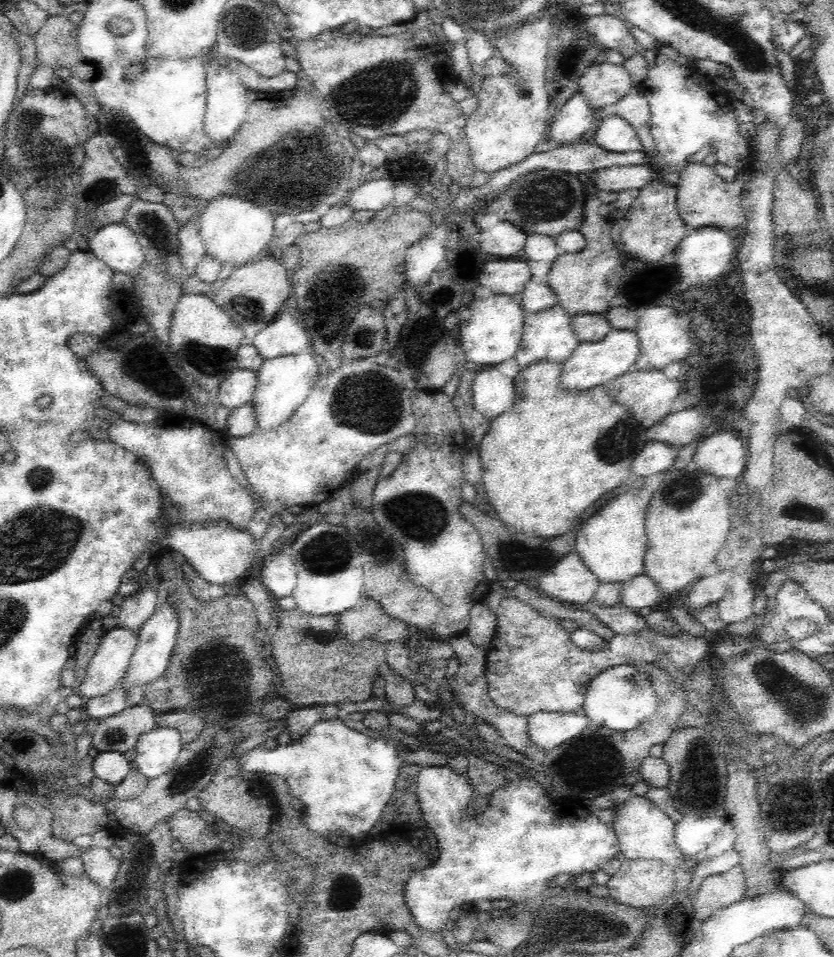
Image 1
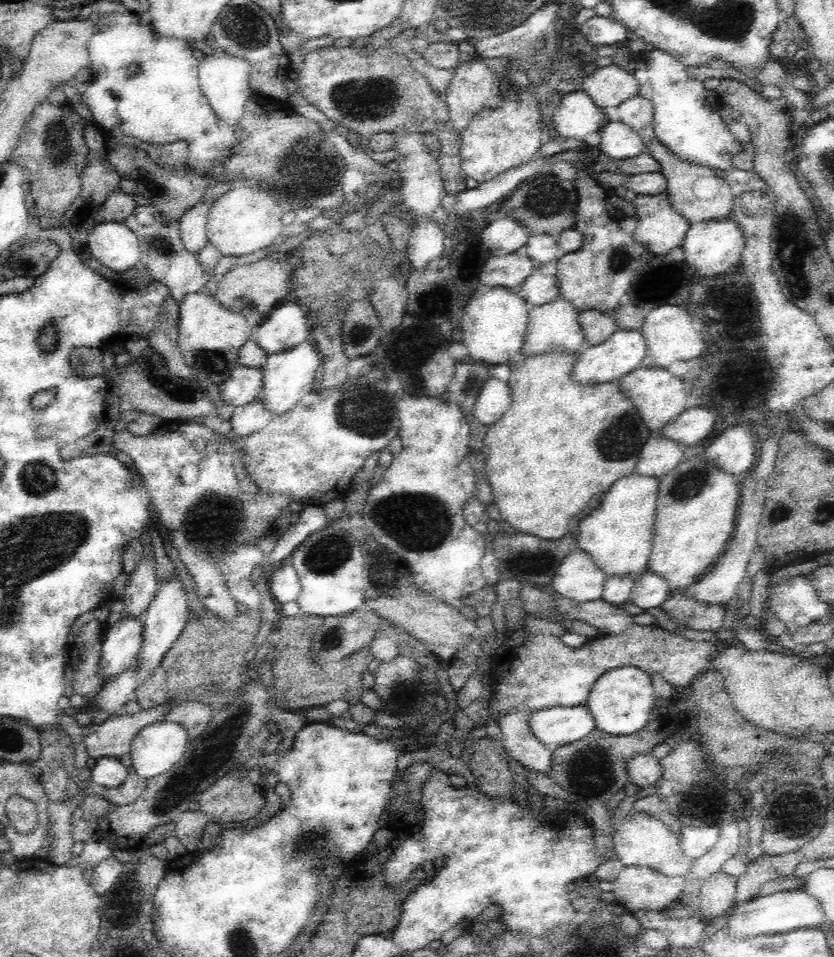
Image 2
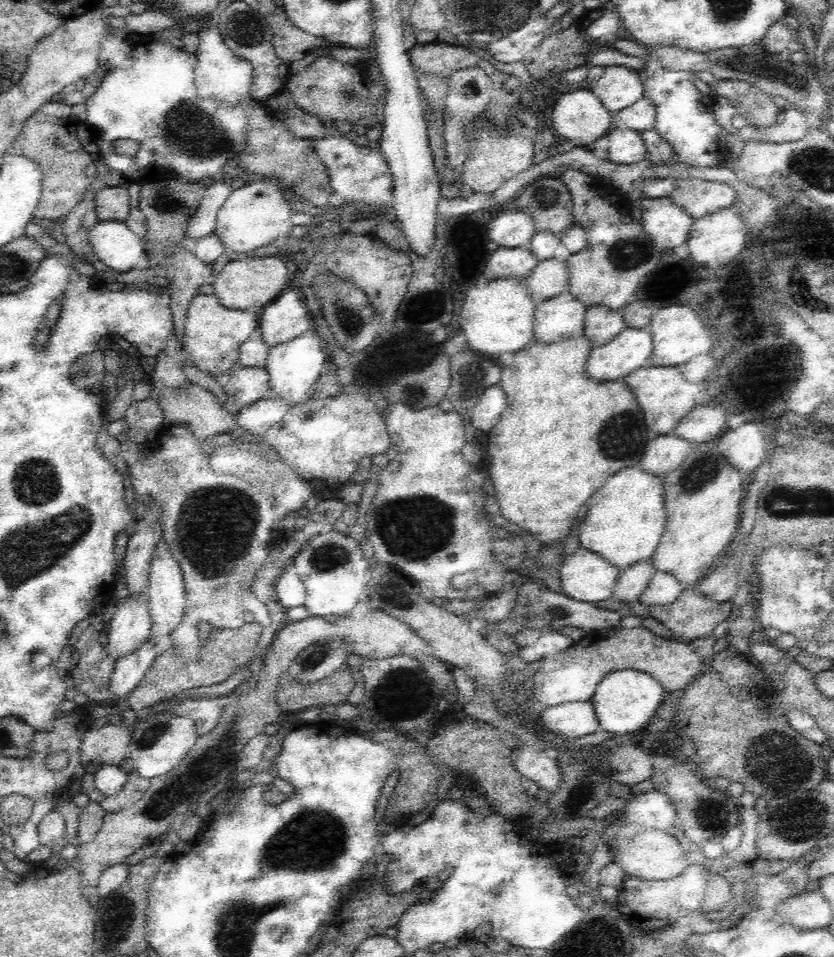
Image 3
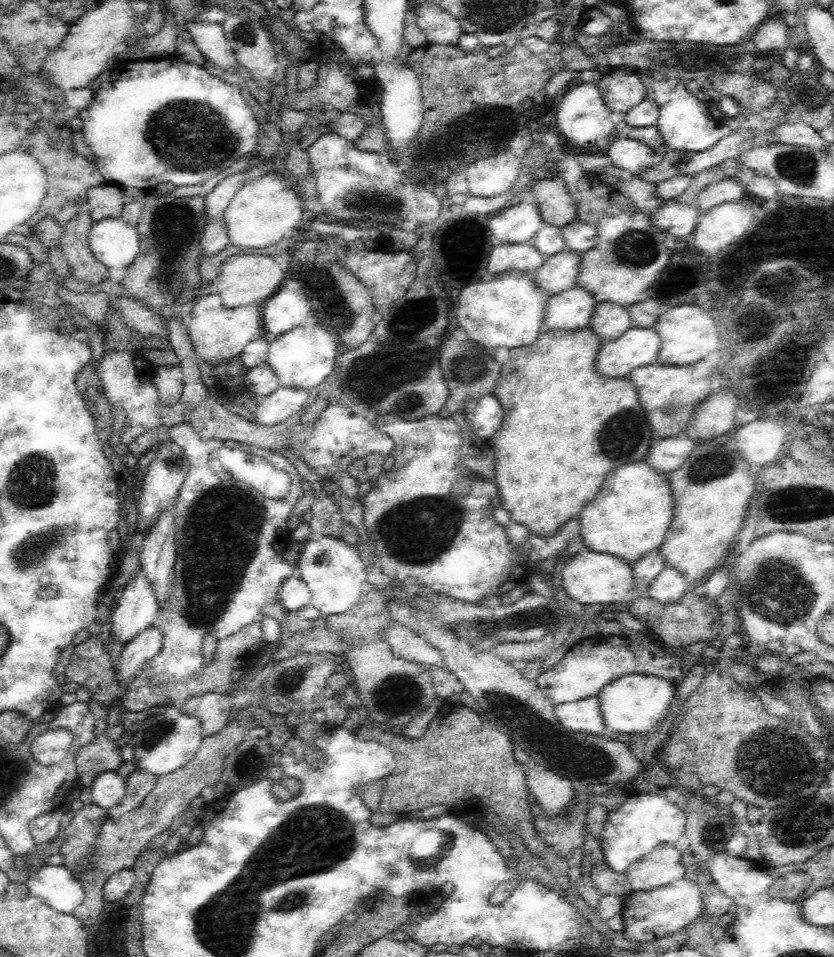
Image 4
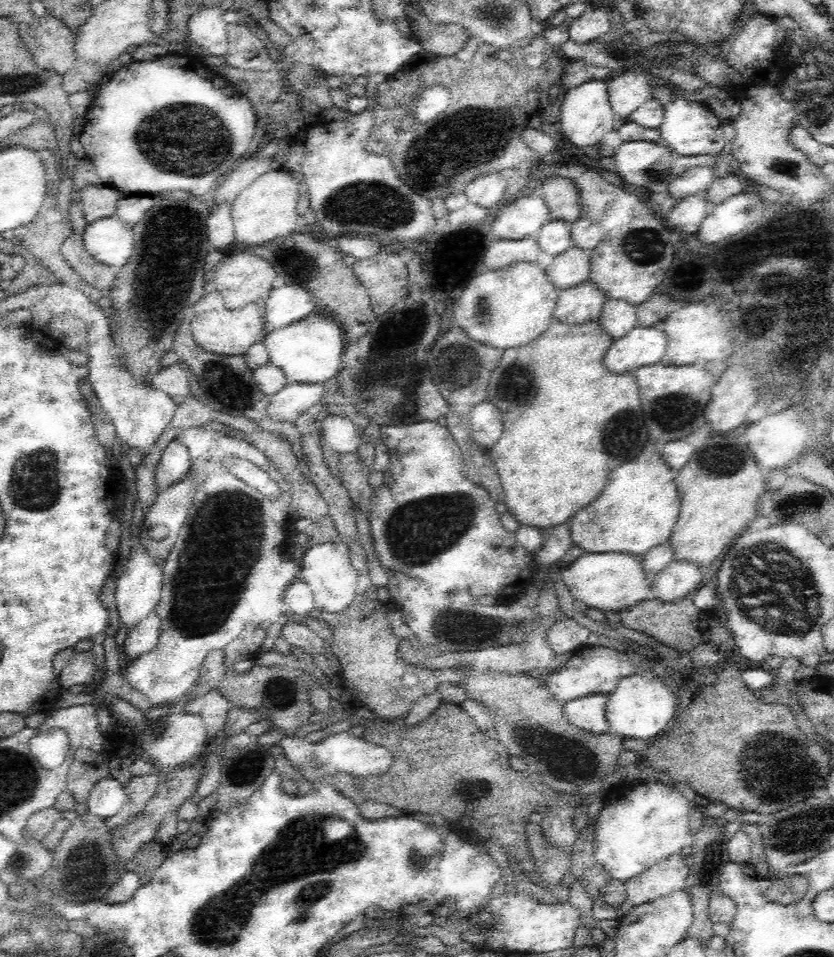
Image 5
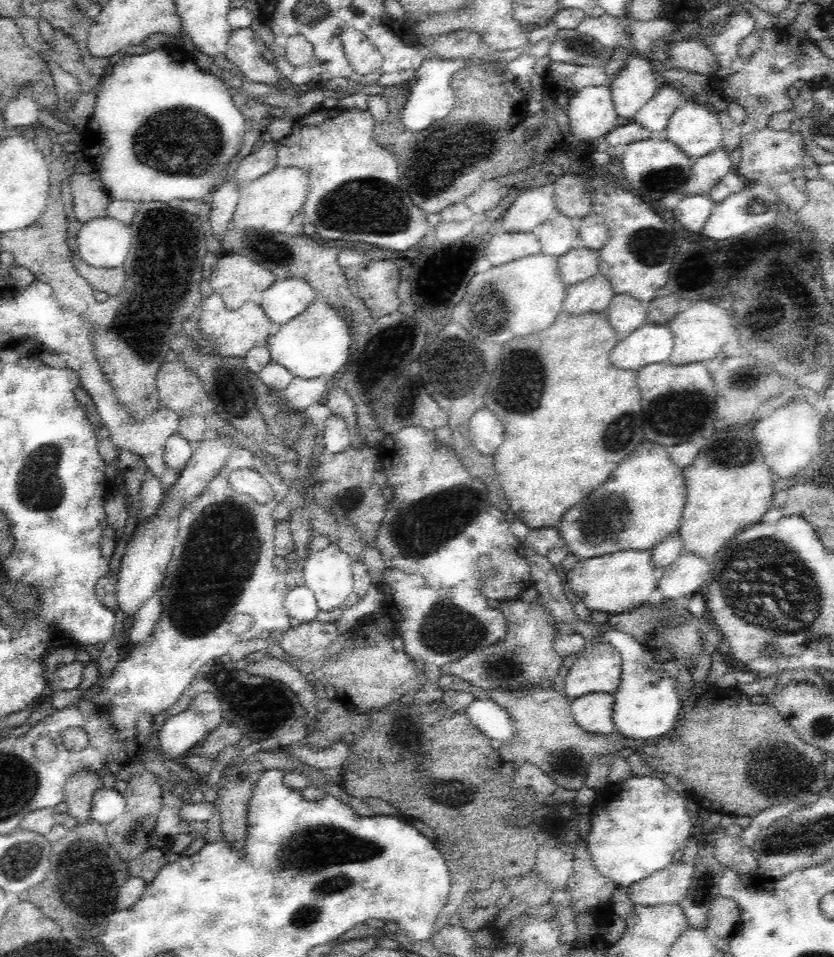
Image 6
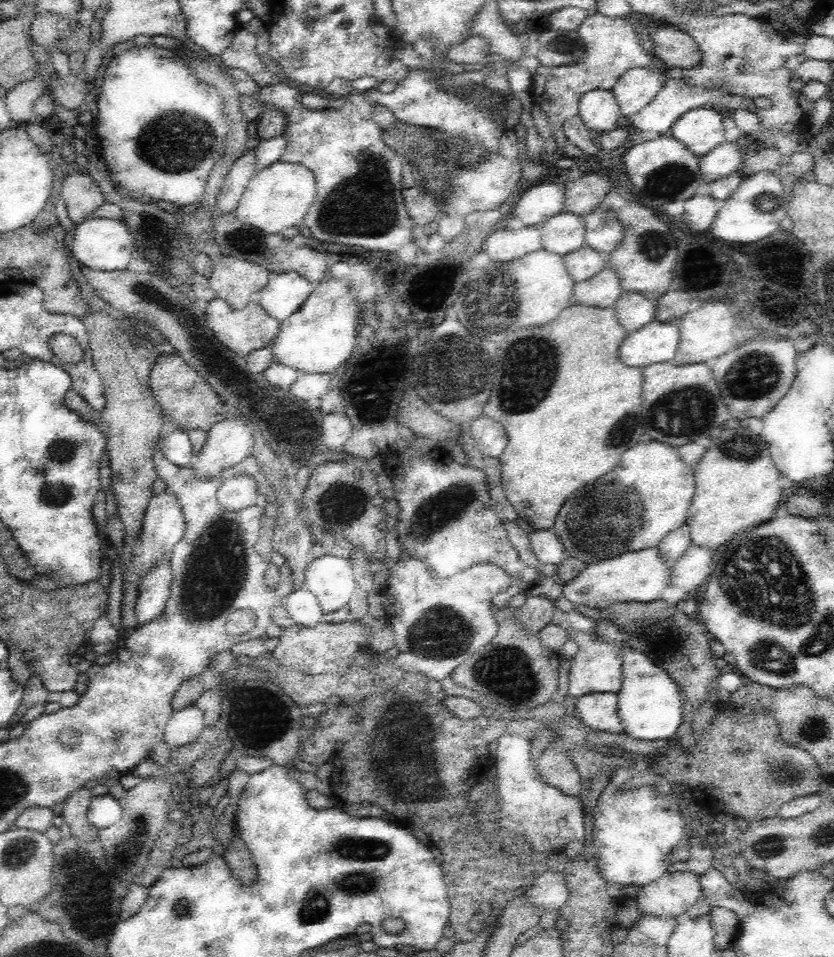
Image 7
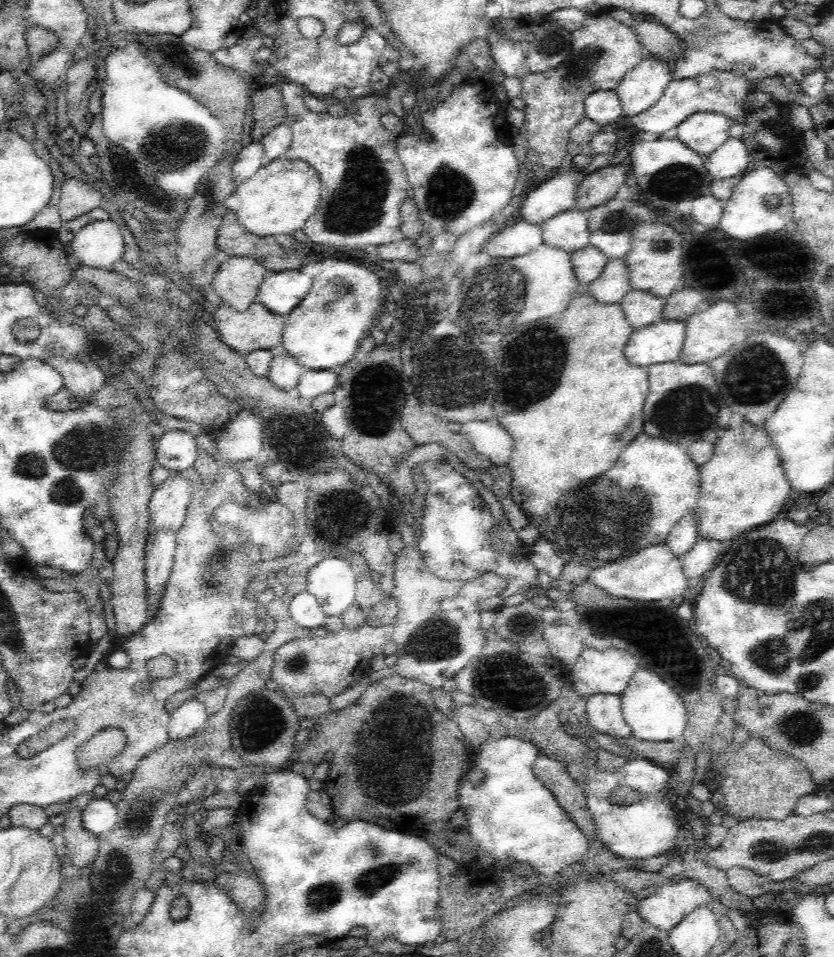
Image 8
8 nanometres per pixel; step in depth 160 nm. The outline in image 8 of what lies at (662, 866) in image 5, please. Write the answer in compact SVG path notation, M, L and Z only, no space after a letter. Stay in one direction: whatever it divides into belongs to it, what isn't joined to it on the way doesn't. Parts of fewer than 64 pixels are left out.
M684 877L678 878L678 882L665 885L662 883L662 886L659 885L657 889L654 887L654 893L639 900L637 911L645 922L669 933L669 931L674 928L674 926L677 926L692 910L702 905L710 907L718 916L726 914L727 908L711 895L708 887L702 886L697 880Z

